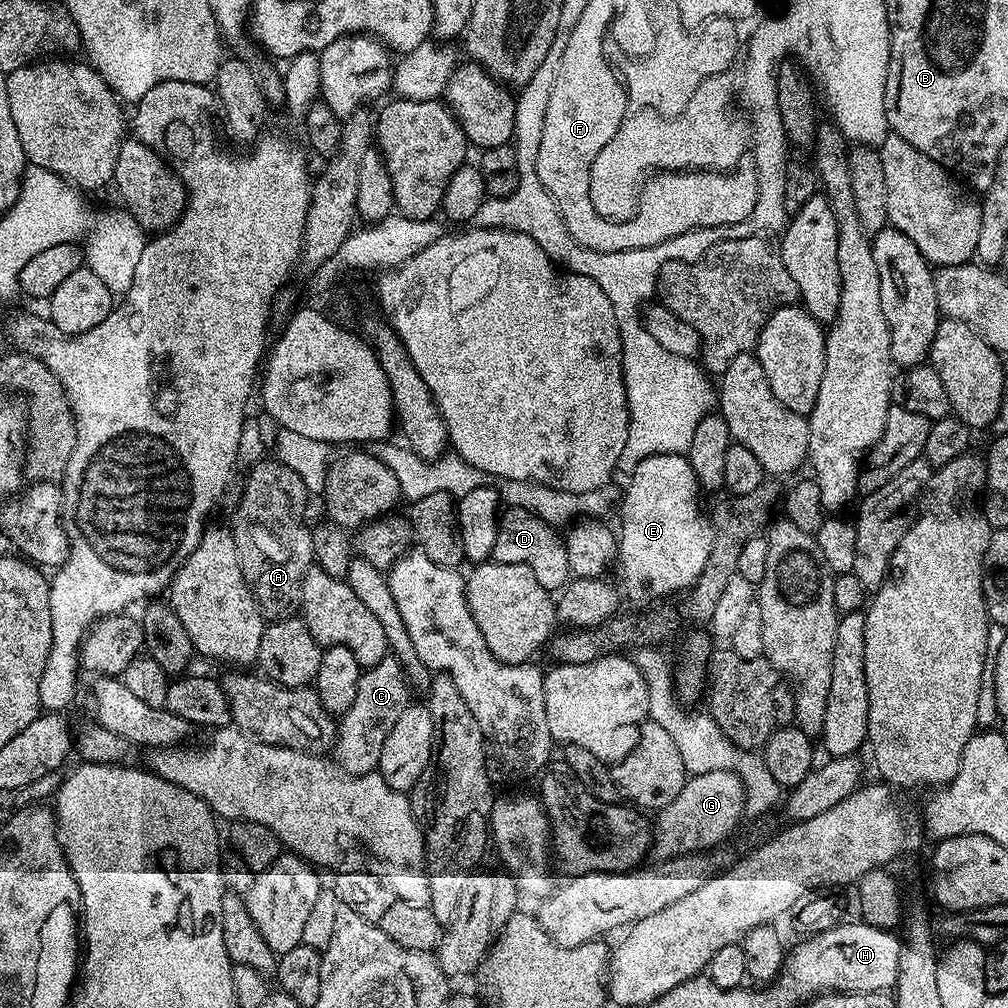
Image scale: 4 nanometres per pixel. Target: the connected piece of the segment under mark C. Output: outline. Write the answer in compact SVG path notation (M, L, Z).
M389 654L373 668L360 673L358 694L350 710L339 717L334 745L334 763L345 776L371 776L380 767L382 746L386 746L386 734L394 730L394 722L410 706L410 689L404 676L404 667Z

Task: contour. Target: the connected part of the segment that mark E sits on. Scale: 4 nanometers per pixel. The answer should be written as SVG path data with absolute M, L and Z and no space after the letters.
M654 454L636 468L631 469L632 481L624 492L624 501L620 504L620 528L618 527L618 568L624 579L622 592L636 604L648 604L651 600L660 600L663 596L672 596L675 592L687 593L688 589L702 574L706 558L710 558L712 545L712 521L707 511L700 509L702 489L687 455Z

